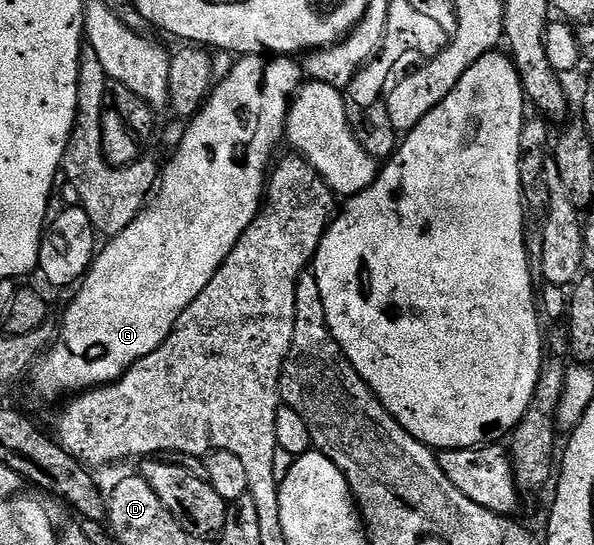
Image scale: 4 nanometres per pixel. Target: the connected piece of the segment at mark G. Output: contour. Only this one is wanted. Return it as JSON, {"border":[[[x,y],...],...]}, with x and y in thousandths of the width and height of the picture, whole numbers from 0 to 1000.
{"border":[[[412,99],[401,110],[406,112],[374,147],[370,141],[364,149],[362,160],[352,171],[352,182],[340,191],[330,213],[313,226],[308,261],[296,266],[293,279],[298,281],[286,290],[285,303],[279,308],[276,303],[274,314],[268,323],[268,343],[263,347],[261,358],[202,429],[189,435],[178,446],[184,448],[178,455],[175,450],[158,468],[148,499],[143,501],[133,527],[128,530],[128,534],[131,532],[130,545],[118,554],[116,567],[111,569],[109,582],[103,587],[103,609],[99,602],[89,629],[82,633],[79,644],[64,659],[54,677],[56,712],[66,725],[77,727],[79,732],[86,734],[93,727],[113,719],[116,719],[114,723],[135,723],[152,712],[187,705],[190,699],[200,697],[204,688],[222,668],[247,657],[247,650],[264,646],[268,635],[274,635],[274,628],[301,591],[308,569],[315,569],[315,561],[322,561],[322,554],[328,554],[328,547],[335,547],[335,539],[342,539],[348,517],[355,517],[355,510],[369,495],[369,488],[375,488],[382,466],[389,466],[389,459],[399,450],[402,437],[411,433],[412,424],[419,420],[423,407],[438,389],[449,350],[449,317],[463,294],[460,277],[465,275],[466,262],[471,257],[475,262],[480,250],[480,220],[487,215],[490,180],[500,174],[500,165],[510,152],[510,125],[502,112],[500,117],[493,112],[498,108],[488,106],[480,99],[460,99],[455,103],[446,99]]]}

